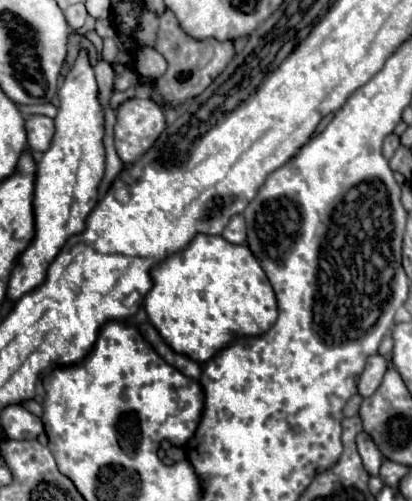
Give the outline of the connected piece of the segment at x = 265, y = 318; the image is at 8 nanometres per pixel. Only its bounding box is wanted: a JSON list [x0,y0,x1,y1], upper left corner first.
[143,235,277,363]

